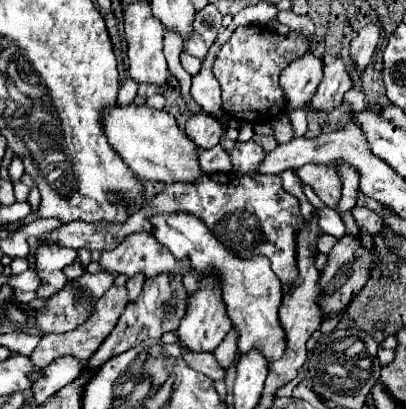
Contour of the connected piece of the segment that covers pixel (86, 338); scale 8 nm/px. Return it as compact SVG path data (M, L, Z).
M112 286L112 288L96 302L94 314L92 314L84 324L80 324L78 328L74 328L74 330L70 330L70 332L66 332L66 334L48 334L48 336L44 336L44 338L38 342L36 350L30 354L30 360L32 360L34 366L38 366L38 368L44 368L44 366L50 364L52 360L56 360L56 358L60 358L60 356L66 356L66 354L74 354L76 358L88 362L90 356L92 356L92 354L100 348L100 344L106 340L106 336L114 330L114 326L116 326L120 314L124 312L126 304L128 304L126 288L124 288L124 286L122 286L122 288Z

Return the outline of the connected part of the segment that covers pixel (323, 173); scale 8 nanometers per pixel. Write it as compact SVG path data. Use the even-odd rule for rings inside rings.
M306 164L296 170L298 178L308 184L316 196L330 208L336 208L340 200L340 178L332 164Z

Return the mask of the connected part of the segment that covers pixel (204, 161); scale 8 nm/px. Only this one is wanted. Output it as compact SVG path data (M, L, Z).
M216 144L210 150L200 150L200 170L206 174L230 172L232 170L230 156L226 154L226 150L220 144Z

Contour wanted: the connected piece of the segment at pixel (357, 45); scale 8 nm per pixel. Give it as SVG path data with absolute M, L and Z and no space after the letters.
M370 22L366 24L358 34L356 38L352 40L352 46L350 46L350 56L358 68L358 72L364 72L364 68L370 64L372 60L372 54L378 46L378 40L380 40L380 26Z

